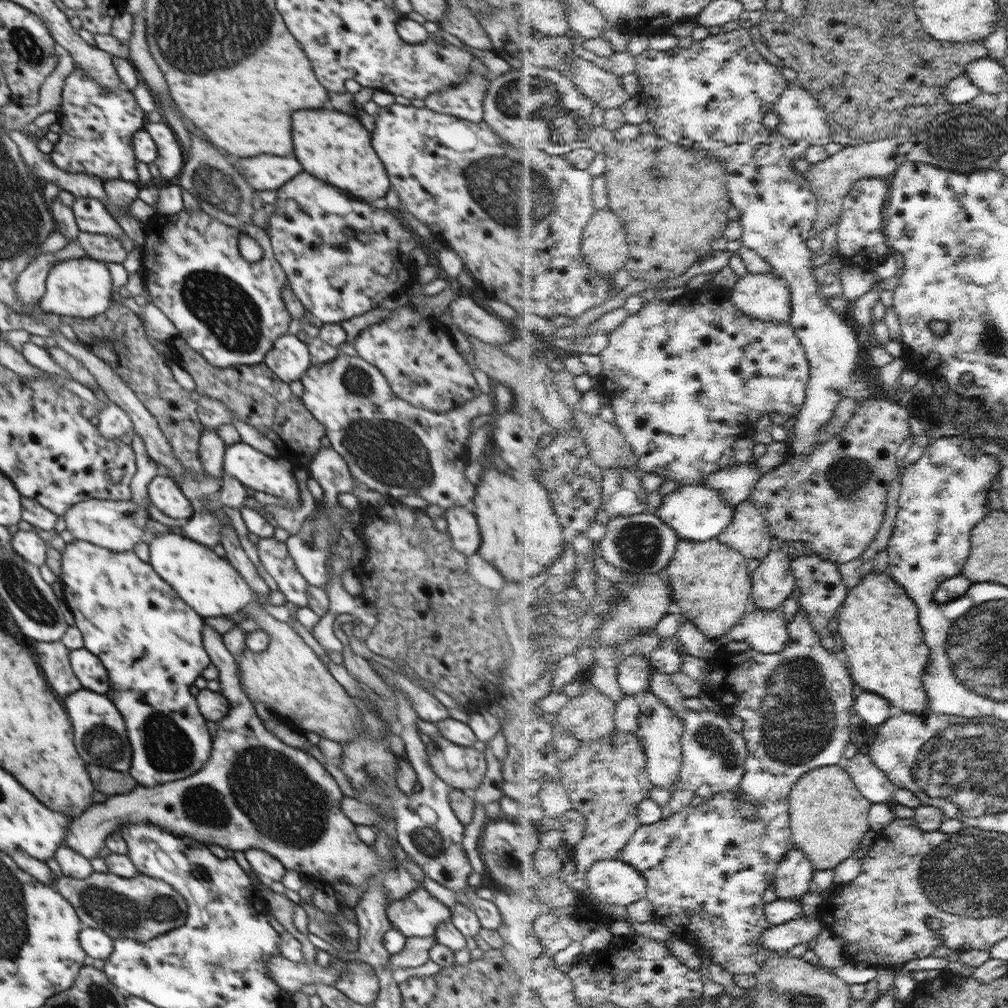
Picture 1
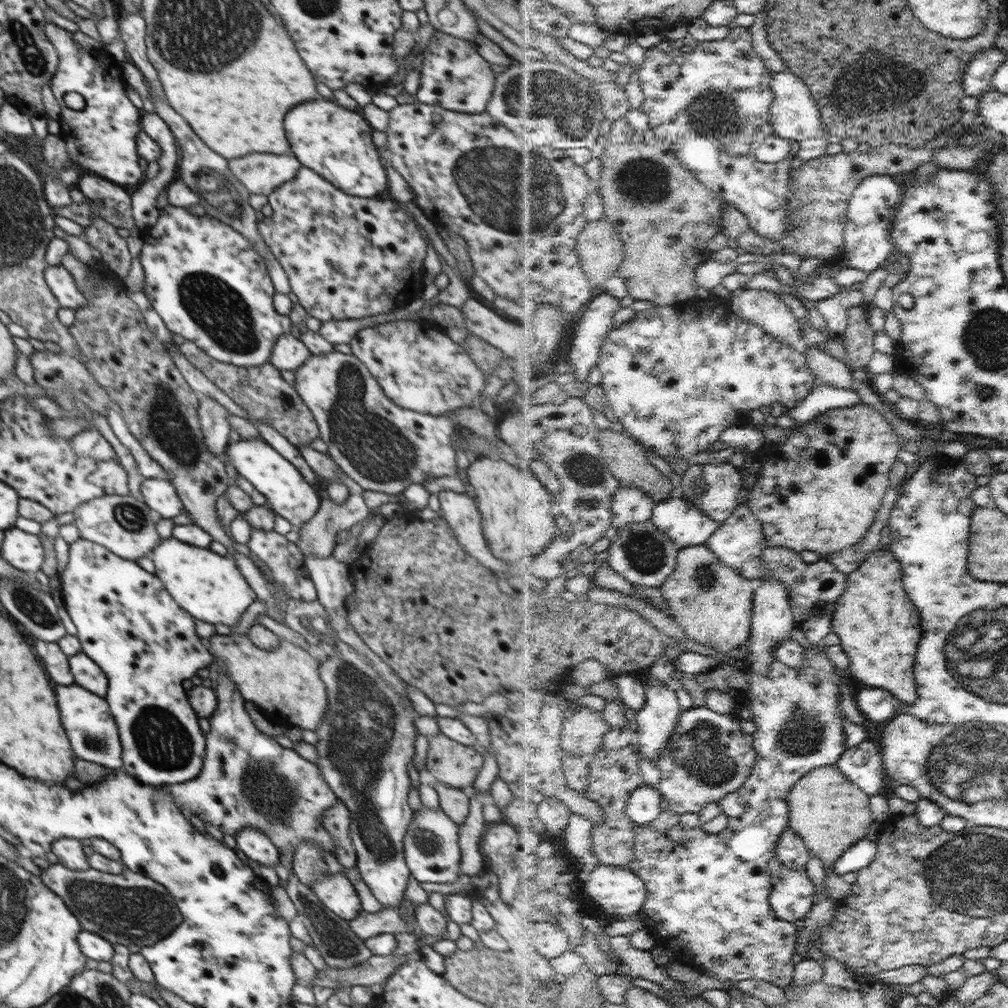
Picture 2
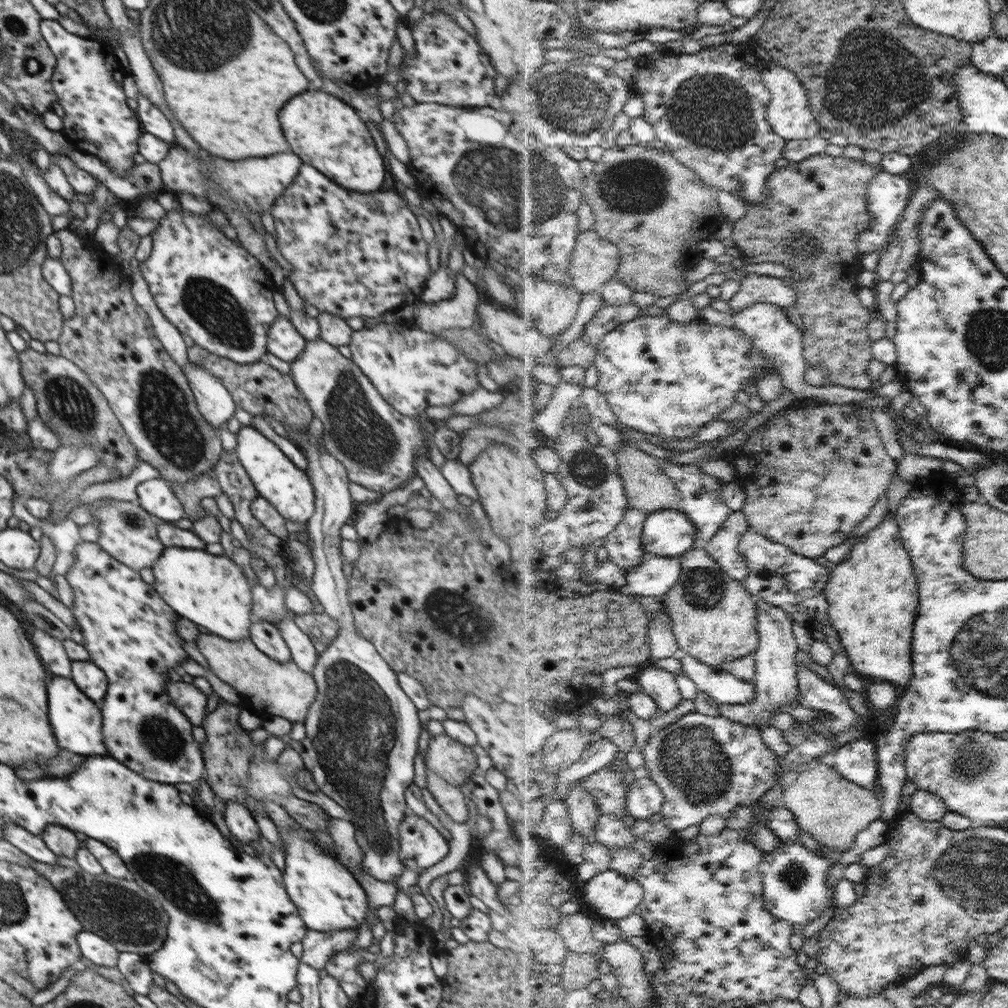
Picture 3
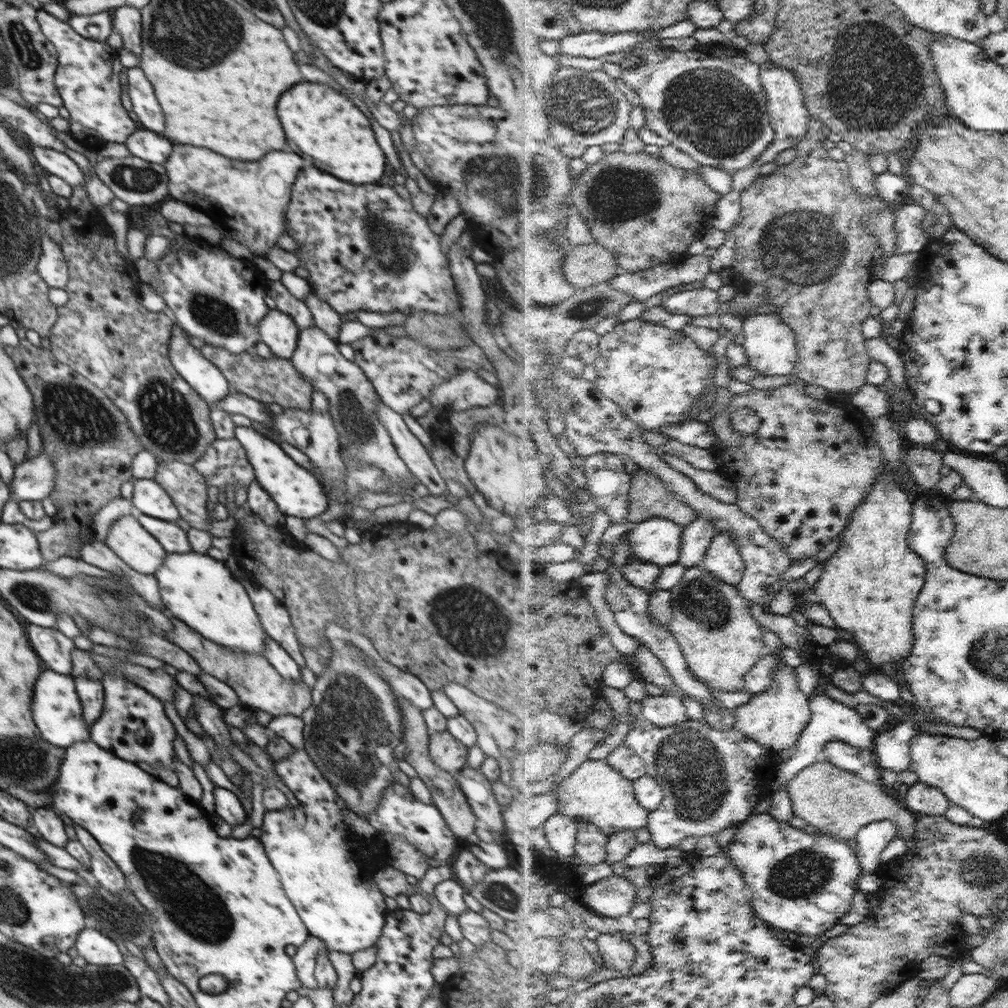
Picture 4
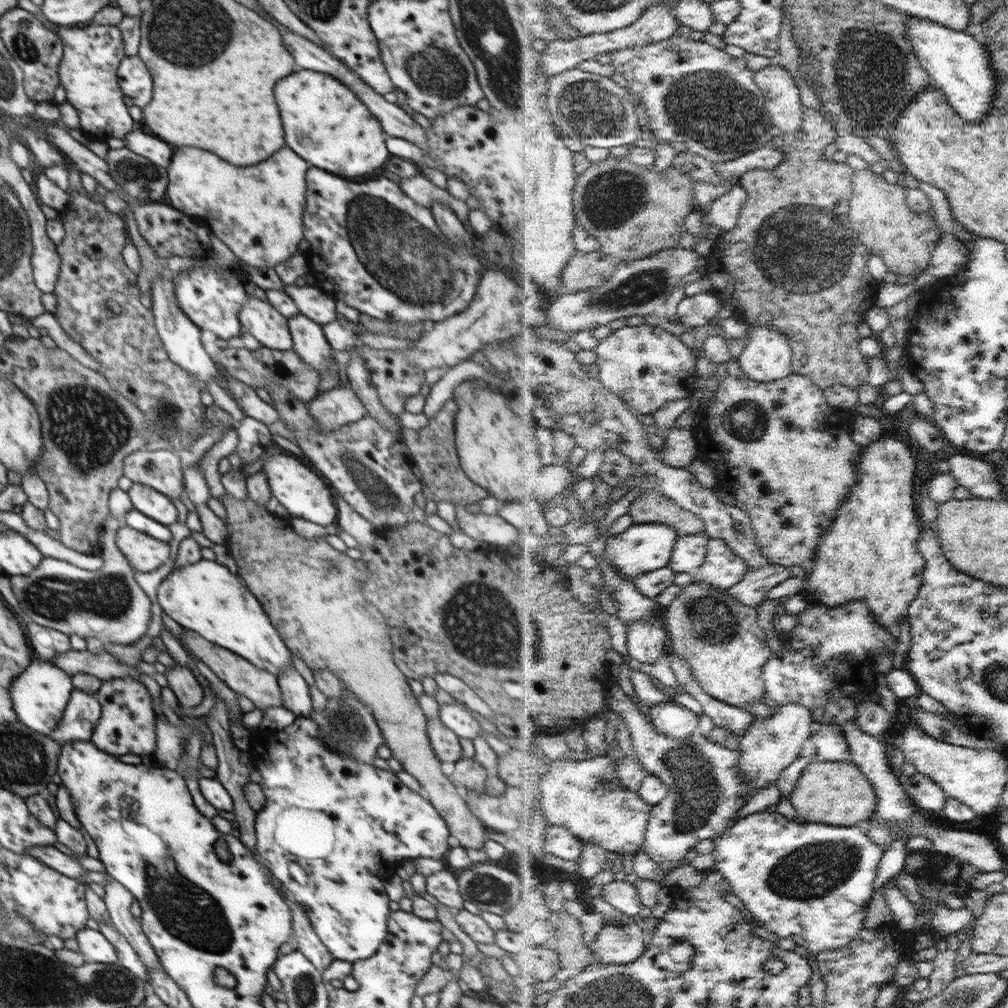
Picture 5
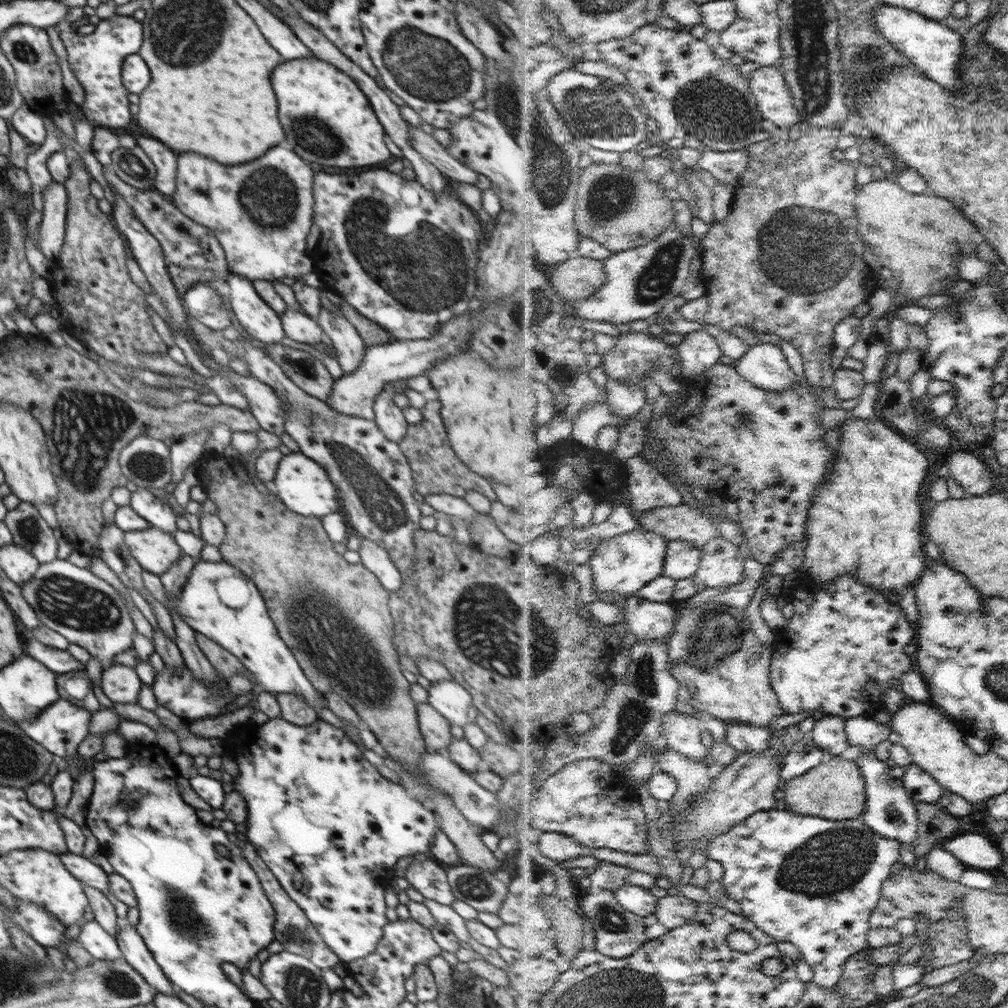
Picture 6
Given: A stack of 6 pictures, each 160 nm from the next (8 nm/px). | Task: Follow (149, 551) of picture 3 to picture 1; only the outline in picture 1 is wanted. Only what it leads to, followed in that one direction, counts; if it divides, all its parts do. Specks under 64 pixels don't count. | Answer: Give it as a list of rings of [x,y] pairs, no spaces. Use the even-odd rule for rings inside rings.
[[[91,499],[76,503],[61,517],[66,523],[66,530],[69,530],[75,539],[91,542],[114,552],[132,551],[140,541],[148,542],[152,538],[145,529],[149,519],[148,511],[136,506],[132,500]]]

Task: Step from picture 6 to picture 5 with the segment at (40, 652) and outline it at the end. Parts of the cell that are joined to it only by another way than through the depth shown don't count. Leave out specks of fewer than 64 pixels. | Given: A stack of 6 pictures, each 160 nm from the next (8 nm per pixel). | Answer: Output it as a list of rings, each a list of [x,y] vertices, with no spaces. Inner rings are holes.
[[[71,648],[68,652],[57,654],[55,660],[50,663],[71,675],[88,673],[103,681],[129,676],[140,681],[141,670],[137,666],[133,667],[120,663],[118,659],[106,651],[94,654],[88,649],[78,651]]]

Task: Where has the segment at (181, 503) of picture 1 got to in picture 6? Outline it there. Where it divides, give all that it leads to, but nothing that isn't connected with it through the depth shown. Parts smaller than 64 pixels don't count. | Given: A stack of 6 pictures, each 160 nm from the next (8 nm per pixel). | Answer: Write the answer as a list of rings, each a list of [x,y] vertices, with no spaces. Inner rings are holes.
[[[139,487],[137,491],[131,493],[129,505],[138,516],[147,520],[152,528],[160,528],[171,534],[177,530],[177,516],[172,507],[162,502],[150,489]]]

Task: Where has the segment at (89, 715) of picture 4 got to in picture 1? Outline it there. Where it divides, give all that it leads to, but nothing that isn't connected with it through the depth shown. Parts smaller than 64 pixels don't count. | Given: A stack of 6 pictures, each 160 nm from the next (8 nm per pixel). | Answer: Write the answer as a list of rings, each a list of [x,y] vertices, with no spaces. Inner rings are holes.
[[[87,648],[69,652],[71,667],[84,689],[106,694],[111,687],[108,671],[102,661]]]

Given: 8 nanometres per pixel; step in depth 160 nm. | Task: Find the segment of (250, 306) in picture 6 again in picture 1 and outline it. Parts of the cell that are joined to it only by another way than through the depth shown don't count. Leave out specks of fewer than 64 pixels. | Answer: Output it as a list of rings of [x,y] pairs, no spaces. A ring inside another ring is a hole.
[[[288,334],[274,341],[272,349],[266,354],[264,364],[286,383],[299,380],[312,366],[305,339]]]

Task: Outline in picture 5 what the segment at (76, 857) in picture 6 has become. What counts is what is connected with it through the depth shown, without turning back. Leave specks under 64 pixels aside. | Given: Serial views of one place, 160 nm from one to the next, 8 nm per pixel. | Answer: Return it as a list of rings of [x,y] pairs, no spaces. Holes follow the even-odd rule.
[[[30,846],[25,853],[41,860],[50,868],[80,882],[82,882],[81,877],[84,873],[88,872],[81,864],[78,864],[77,860],[64,852],[60,852],[53,846]]]

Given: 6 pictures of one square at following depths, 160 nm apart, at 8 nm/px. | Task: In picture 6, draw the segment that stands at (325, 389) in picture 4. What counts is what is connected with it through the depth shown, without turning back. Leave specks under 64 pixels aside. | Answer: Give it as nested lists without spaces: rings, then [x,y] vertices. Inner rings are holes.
[[[288,308],[281,315],[281,324],[285,336],[296,342],[313,344],[324,339],[324,334],[314,317]]]

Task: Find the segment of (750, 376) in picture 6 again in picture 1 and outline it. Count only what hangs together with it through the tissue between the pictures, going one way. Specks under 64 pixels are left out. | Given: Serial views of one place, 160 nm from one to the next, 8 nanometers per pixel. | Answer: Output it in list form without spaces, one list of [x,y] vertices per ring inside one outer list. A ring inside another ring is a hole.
[[[776,272],[747,273],[738,281],[731,296],[736,306],[748,316],[778,324],[792,323],[795,310],[792,288],[788,279]]]

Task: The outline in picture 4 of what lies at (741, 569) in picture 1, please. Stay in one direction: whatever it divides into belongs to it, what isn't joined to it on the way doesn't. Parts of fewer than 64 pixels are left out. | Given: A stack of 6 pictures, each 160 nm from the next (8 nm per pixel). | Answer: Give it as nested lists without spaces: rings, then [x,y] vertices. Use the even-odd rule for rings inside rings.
[[[704,565],[688,568],[682,582],[673,588],[675,619],[671,631],[680,642],[687,656],[691,670],[717,690],[726,692],[746,691],[746,676],[767,653],[764,644],[764,628],[752,614],[749,600],[741,593],[738,586],[732,585],[704,568]]]

